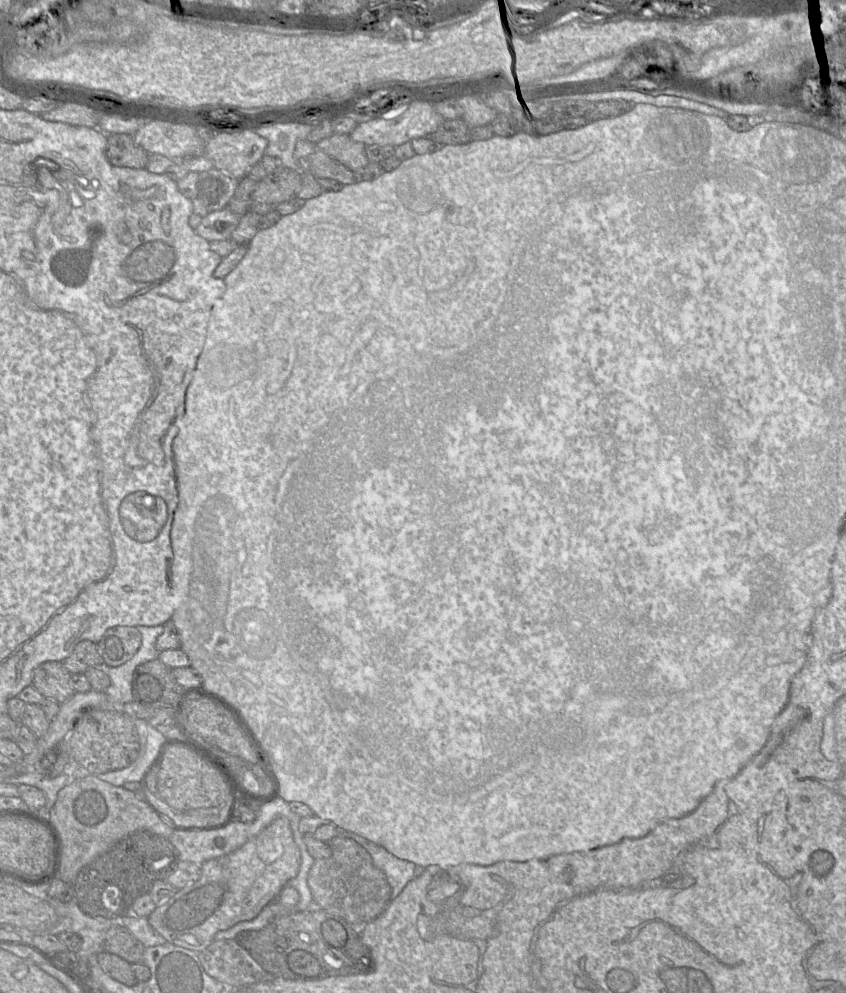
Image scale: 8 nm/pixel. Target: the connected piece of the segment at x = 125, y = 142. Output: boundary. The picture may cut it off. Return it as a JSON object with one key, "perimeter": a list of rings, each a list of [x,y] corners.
{"perimeter":[[[107,135],[106,158],[114,166],[145,168],[149,153],[138,145],[133,135]]]}

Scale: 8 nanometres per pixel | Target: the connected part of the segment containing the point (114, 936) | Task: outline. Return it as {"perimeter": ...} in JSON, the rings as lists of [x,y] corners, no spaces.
{"perimeter":[[[114,924],[107,932],[103,950],[115,954],[130,964],[141,963],[145,947],[126,928]]]}

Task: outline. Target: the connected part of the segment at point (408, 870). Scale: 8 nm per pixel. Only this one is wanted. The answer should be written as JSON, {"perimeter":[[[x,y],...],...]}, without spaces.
{"perimeter":[[[338,827],[338,836],[348,837],[360,844],[371,856],[373,864],[381,870],[391,887],[391,901],[396,898],[404,887],[420,875],[425,868],[411,861],[397,858],[384,847],[345,829]]]}

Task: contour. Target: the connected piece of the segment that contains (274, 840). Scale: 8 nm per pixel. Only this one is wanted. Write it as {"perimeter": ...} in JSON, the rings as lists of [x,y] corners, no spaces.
{"perimeter":[[[278,817],[257,836],[235,851],[204,862],[200,868],[200,877],[177,890],[165,903],[157,905],[147,917],[148,922],[166,942],[195,952],[201,952],[214,941],[216,933],[227,930],[239,922],[255,918],[267,904],[278,896],[282,888],[297,875],[300,865],[301,854],[295,843],[290,822],[287,818]]]}

